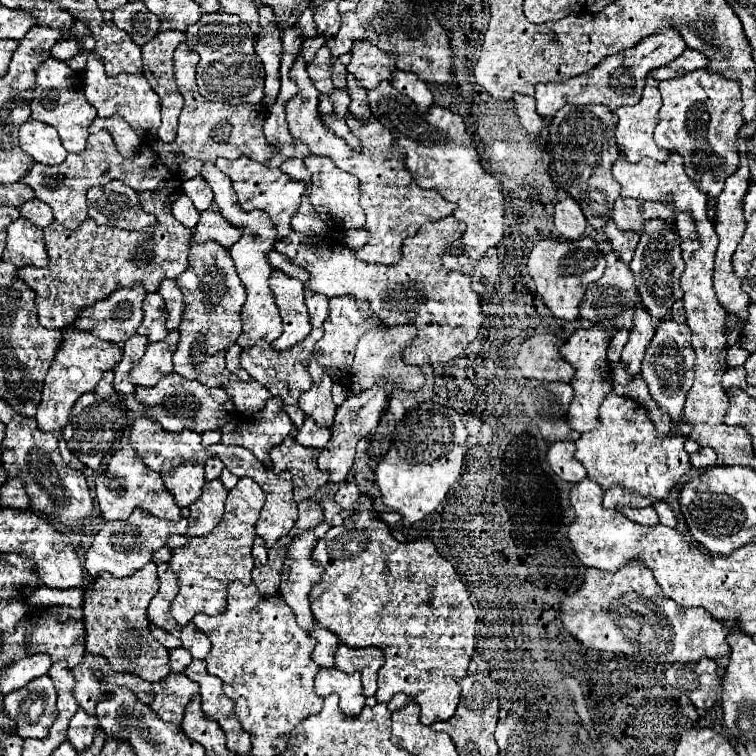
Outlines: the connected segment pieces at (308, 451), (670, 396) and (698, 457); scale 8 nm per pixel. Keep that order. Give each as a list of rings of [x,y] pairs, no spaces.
[[[286,437],[280,445],[276,445],[270,451],[272,459],[272,471],[292,473],[292,485],[294,485],[294,501],[302,503],[304,499],[314,497],[314,493],[328,483],[330,473],[320,471],[316,457],[320,455],[320,449],[304,447],[296,443],[296,437]]]
[[[664,319],[664,323],[660,323],[656,327],[652,343],[648,345],[648,351],[644,355],[642,377],[648,383],[652,399],[656,399],[660,409],[672,417],[672,423],[678,427],[676,431],[680,435],[688,435],[688,431],[690,431],[690,427],[682,421],[682,407],[684,407],[686,393],[692,387],[692,379],[694,379],[692,365],[694,365],[694,349],[690,343],[688,325],[676,323],[672,319]]]
[[[702,447],[702,449],[698,449],[696,453],[690,455],[690,463],[694,467],[710,467],[710,465],[718,463],[718,457],[710,447]]]

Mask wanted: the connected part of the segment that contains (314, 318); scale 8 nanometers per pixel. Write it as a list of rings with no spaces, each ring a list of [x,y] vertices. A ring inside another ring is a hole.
[[[308,293],[306,307],[308,307],[308,315],[310,315],[310,325],[322,327],[322,323],[328,319],[328,297],[324,297],[320,293]]]

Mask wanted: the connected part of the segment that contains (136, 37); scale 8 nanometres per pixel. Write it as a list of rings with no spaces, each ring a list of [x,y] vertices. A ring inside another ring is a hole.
[[[128,1],[124,7],[118,7],[112,21],[124,29],[136,45],[148,43],[160,29],[160,19],[140,1]]]

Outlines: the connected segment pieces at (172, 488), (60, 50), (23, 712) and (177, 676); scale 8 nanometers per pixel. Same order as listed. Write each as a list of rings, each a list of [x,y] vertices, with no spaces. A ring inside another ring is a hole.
[[[184,463],[174,469],[170,475],[164,475],[164,485],[174,497],[186,497],[186,501],[196,501],[202,493],[204,481],[204,465],[200,463]]]
[[[74,37],[64,39],[64,41],[60,41],[60,43],[54,45],[54,57],[60,59],[60,61],[66,61],[66,59],[74,57],[76,53],[80,53],[80,47],[78,47],[78,43],[76,43]]]
[[[48,675],[4,697],[4,709],[14,719],[22,739],[44,739],[56,719],[56,687]]]
[[[170,673],[168,677],[152,683],[154,703],[150,705],[158,717],[166,723],[182,725],[184,709],[194,695],[200,693],[200,687],[188,679],[184,673]]]

